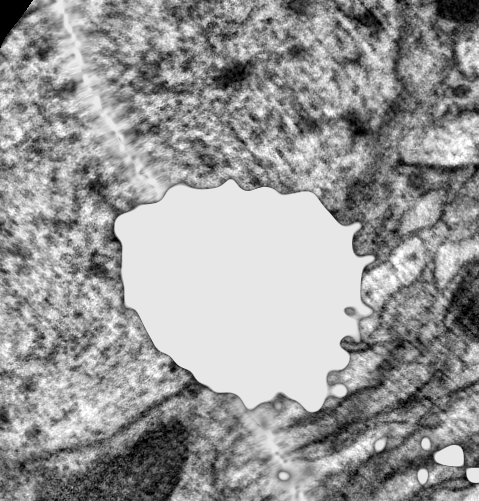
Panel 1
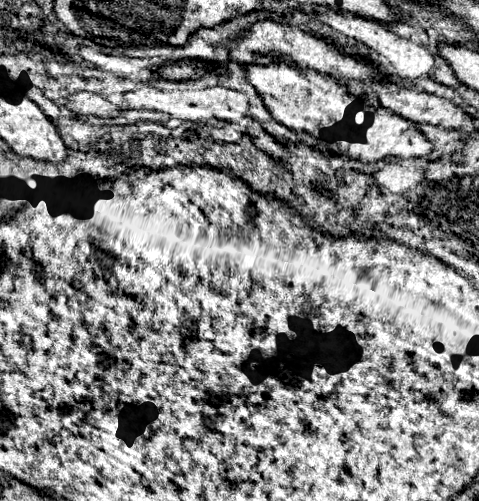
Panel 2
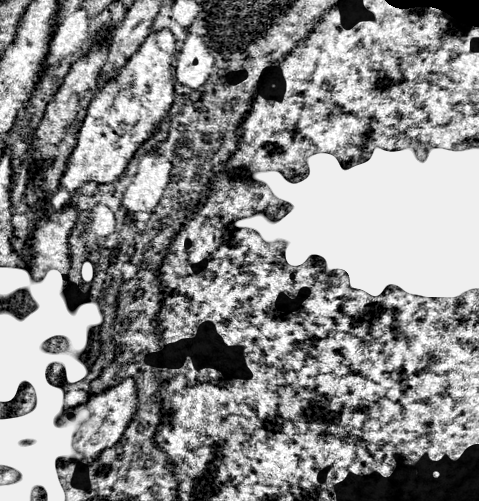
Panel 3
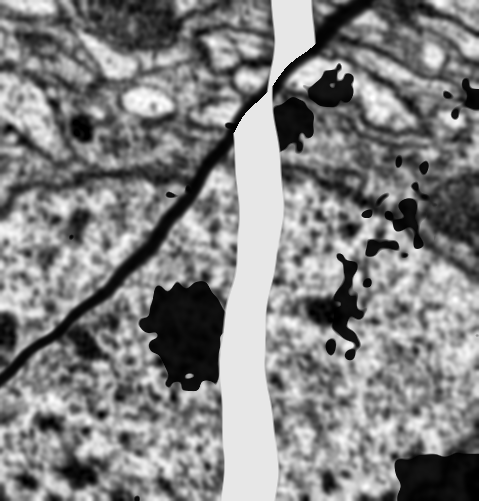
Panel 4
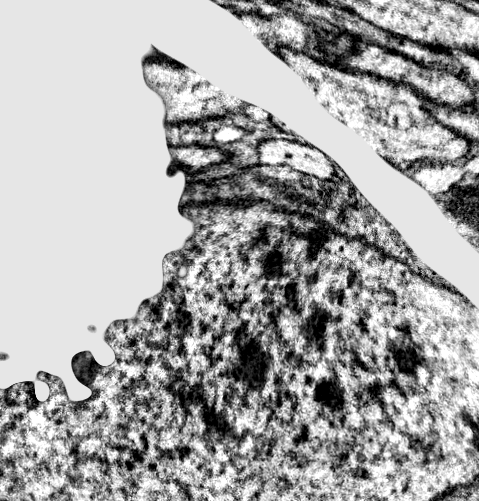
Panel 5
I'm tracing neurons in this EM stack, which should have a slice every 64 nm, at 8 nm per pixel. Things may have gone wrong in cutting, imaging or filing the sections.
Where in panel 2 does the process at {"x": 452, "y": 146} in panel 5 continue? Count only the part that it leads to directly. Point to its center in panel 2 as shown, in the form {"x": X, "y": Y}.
{"x": 302, "y": 100}

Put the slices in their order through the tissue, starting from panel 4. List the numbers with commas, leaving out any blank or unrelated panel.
4, 1, 2, 3, 5

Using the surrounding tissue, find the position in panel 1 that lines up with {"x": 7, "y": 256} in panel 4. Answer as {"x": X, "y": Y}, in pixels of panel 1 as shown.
{"x": 361, "y": 43}

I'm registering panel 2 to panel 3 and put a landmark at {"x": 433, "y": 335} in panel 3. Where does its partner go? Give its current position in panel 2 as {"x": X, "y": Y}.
{"x": 204, "y": 451}

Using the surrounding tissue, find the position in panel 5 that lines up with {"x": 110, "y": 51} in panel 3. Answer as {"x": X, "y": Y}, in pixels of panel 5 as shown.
{"x": 433, "y": 96}

